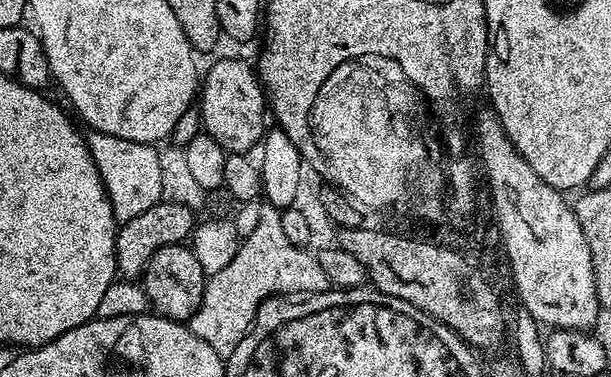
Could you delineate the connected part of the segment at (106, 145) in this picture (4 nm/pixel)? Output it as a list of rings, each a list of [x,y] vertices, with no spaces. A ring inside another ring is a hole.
[[[92,132],[87,141],[92,157],[100,170],[100,177],[104,189],[108,192],[108,201],[117,221],[138,218],[142,210],[148,209],[161,199],[164,169],[159,156],[154,153],[156,151],[145,148],[145,145],[114,138],[101,132]]]

